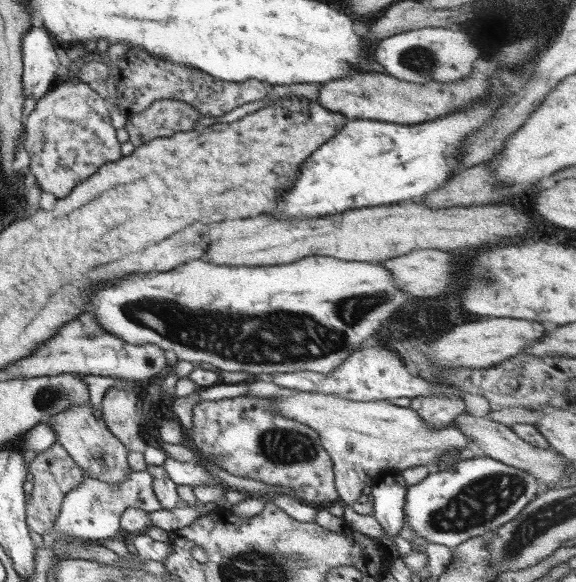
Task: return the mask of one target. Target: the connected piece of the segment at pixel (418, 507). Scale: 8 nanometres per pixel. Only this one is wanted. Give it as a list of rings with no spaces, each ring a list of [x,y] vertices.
[[[491,457],[470,458],[459,461],[454,467],[438,471],[433,469],[421,482],[409,487],[405,494],[406,524],[415,530],[416,537],[426,538],[431,543],[444,544],[454,549],[458,544],[483,536],[490,530],[497,530],[506,522],[513,520],[525,506],[538,495],[541,484],[528,472],[507,466]]]

